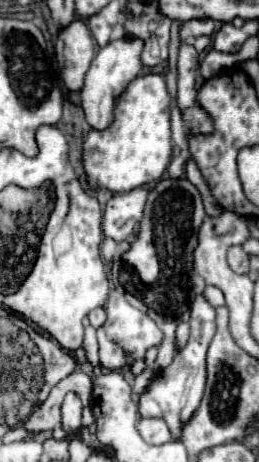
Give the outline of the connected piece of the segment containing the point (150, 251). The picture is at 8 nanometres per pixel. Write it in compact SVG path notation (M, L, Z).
M185 177L181 179L161 179L149 191L143 217L137 225L137 237L129 249L115 261L111 271L111 281L125 299L147 313L159 329L165 333L159 345L159 355L155 359L155 371L165 369L175 355L175 327L179 321L189 321L191 303L197 295L195 291L195 271L193 271L193 251L197 247L199 227L205 219L205 209L201 195L193 183Z

